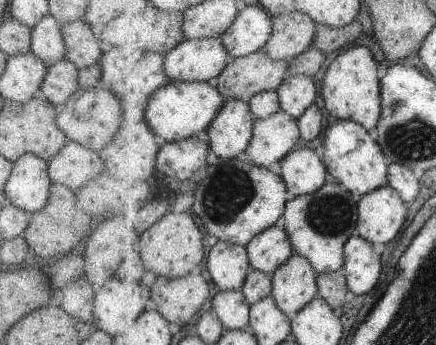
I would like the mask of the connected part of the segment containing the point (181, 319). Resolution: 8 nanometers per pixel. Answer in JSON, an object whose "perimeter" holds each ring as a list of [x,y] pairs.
{"perimeter":[[[191,273],[175,280],[163,276],[151,277],[149,283],[151,307],[177,327],[191,323],[211,297],[211,285],[203,275]]]}

